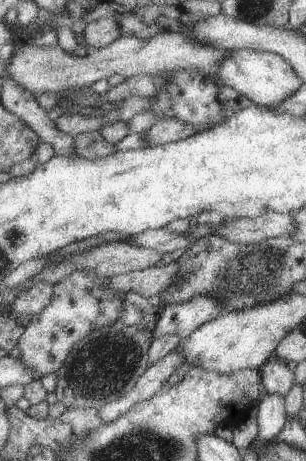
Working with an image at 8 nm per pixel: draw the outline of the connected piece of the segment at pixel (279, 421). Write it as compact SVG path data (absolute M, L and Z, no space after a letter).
M267 393L259 400L258 421L260 424L259 440L273 440L274 436L283 428L287 419L284 396Z

